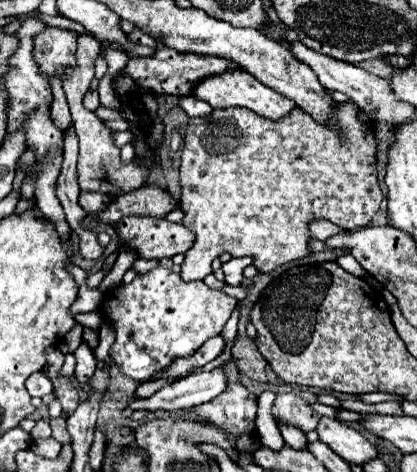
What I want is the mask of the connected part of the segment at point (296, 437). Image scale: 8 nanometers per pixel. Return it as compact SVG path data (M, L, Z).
M280 426L280 432L282 432L282 438L288 446L292 446L296 450L306 450L308 448L308 440L306 440L304 432L298 432L294 428L282 428L282 426Z

